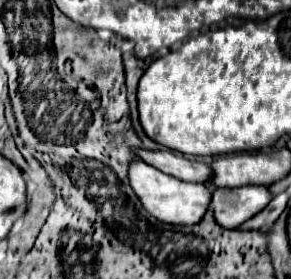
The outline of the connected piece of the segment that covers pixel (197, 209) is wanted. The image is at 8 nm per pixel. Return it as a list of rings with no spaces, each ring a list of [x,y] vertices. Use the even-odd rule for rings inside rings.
[[[130,161],[128,181],[130,181],[134,195],[140,199],[142,207],[152,217],[156,217],[158,221],[164,221],[164,223],[182,223],[182,225],[198,223],[202,219],[202,215],[206,213],[206,209],[210,205],[210,197],[212,197],[212,193],[200,183],[186,183],[186,181],[174,179],[174,177],[170,177],[154,167],[148,167],[146,163],[138,163],[138,161]]]

